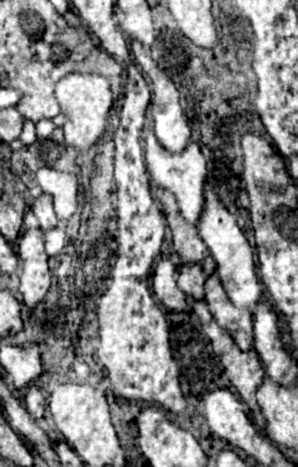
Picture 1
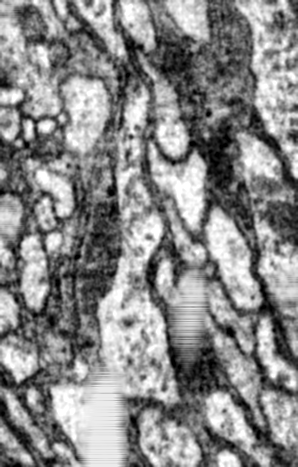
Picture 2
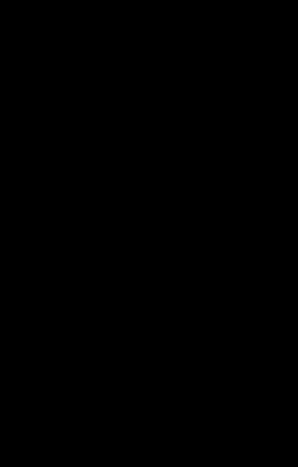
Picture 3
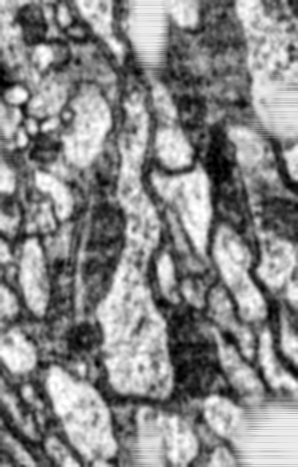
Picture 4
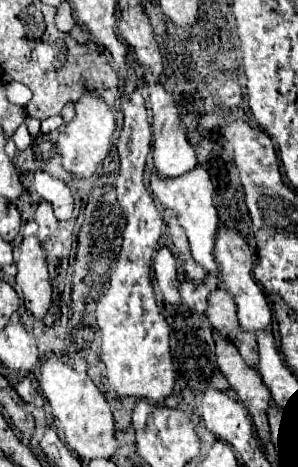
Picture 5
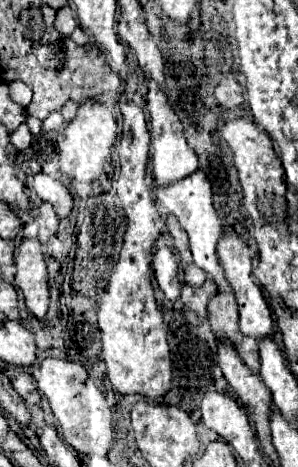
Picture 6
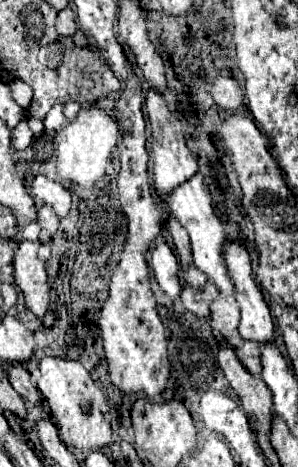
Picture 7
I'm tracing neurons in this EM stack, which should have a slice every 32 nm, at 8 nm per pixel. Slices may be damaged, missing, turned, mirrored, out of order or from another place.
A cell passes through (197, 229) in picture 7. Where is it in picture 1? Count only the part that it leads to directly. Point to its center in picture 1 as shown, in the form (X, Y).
(185, 175)

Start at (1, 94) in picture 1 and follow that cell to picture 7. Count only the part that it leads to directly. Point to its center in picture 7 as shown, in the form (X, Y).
(20, 91)

